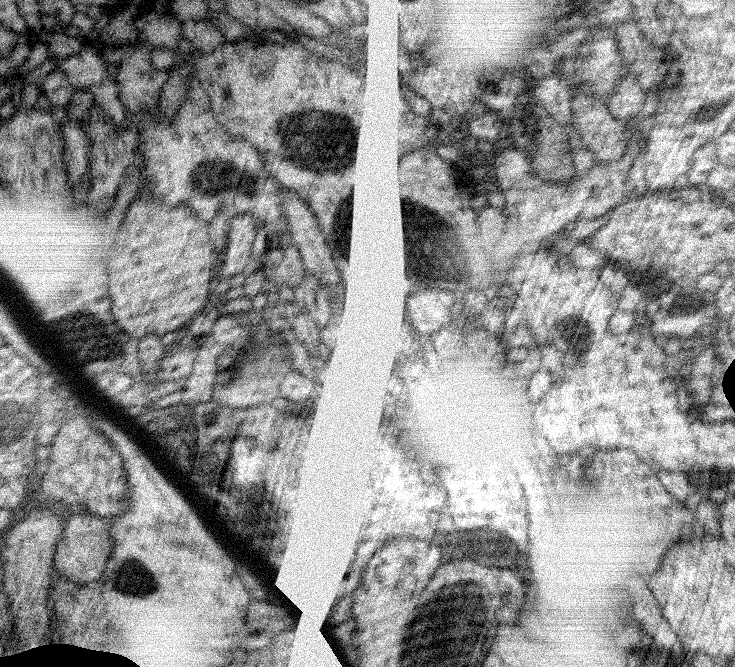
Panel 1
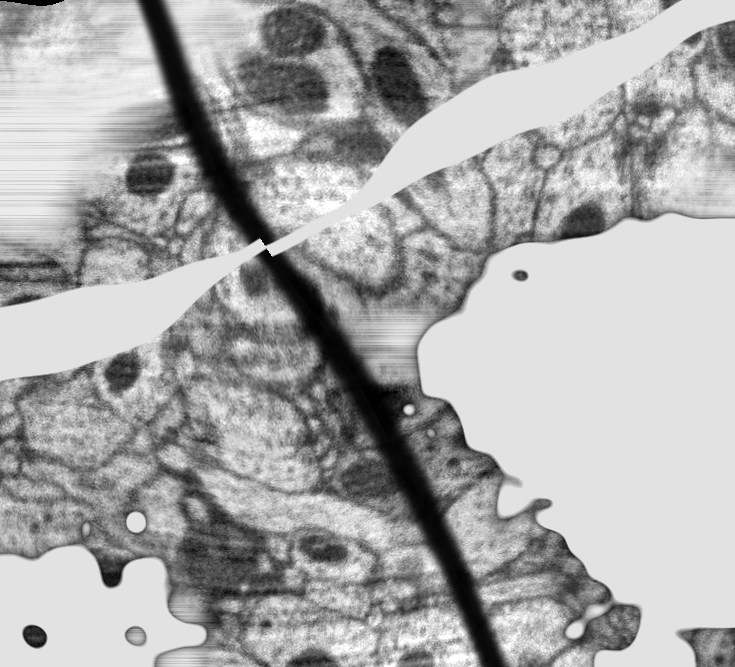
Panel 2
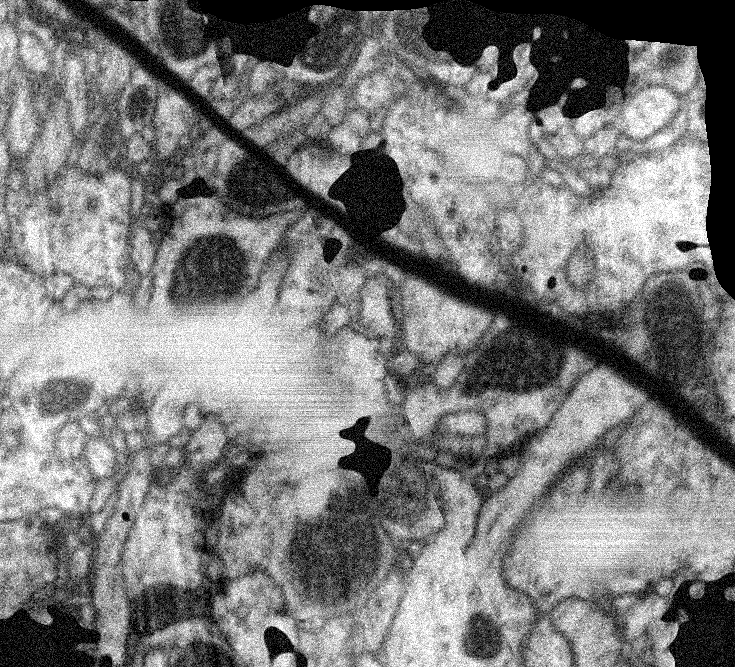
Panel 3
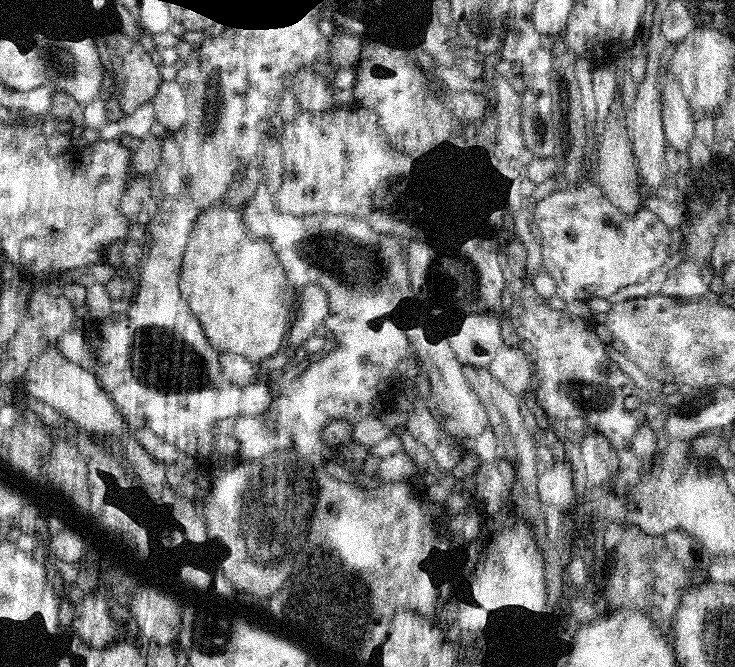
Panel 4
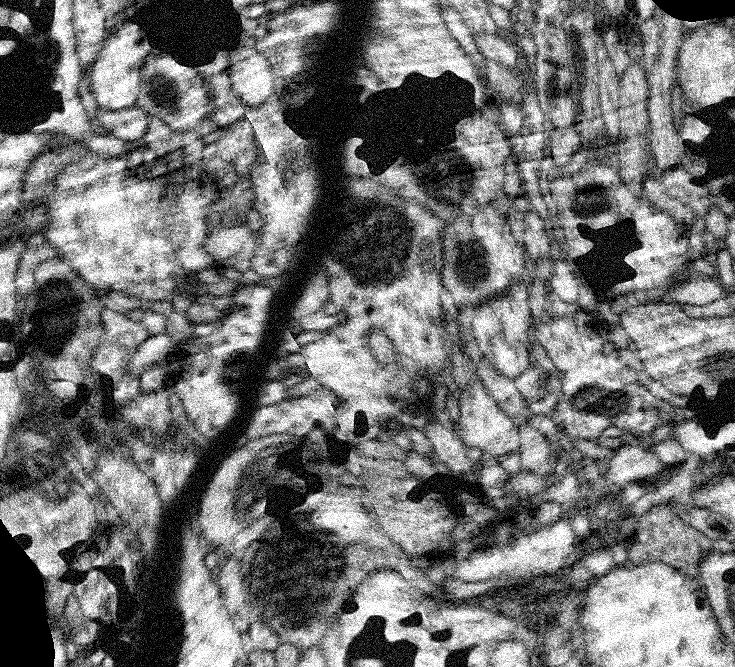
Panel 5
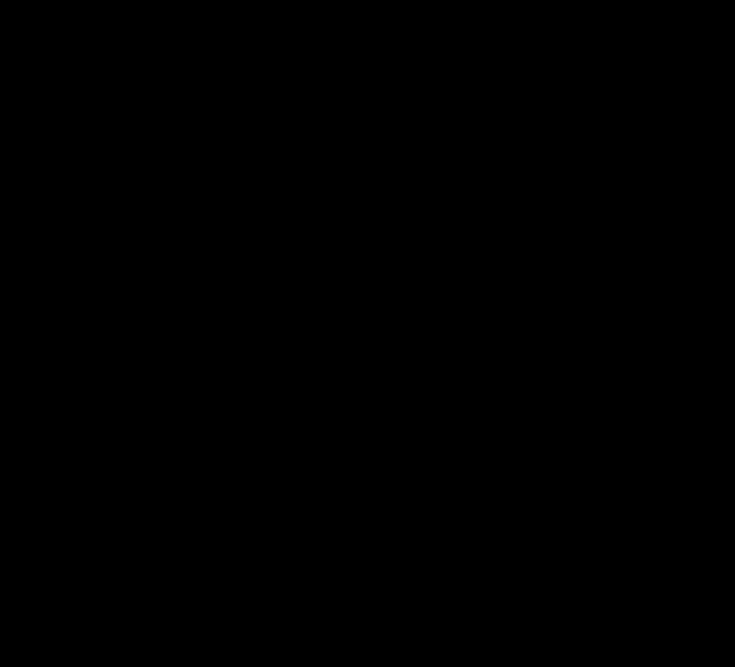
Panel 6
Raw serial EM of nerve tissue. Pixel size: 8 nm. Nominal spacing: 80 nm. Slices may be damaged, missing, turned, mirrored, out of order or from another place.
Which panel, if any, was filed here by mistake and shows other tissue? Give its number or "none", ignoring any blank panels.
2

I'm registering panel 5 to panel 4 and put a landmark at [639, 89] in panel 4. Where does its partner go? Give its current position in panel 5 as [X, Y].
[653, 77]

